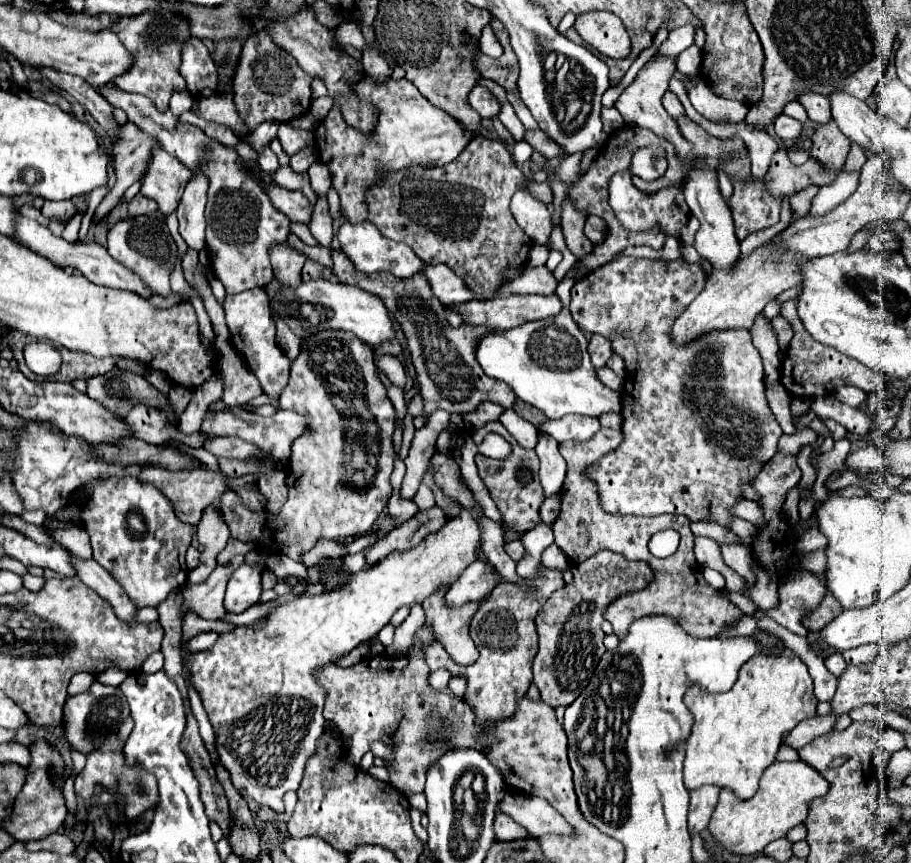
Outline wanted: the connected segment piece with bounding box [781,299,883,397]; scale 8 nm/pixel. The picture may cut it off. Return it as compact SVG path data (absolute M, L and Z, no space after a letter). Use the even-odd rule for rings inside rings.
M797 299L785 301L783 307L781 307L781 313L789 313L789 321L791 321L791 327L795 331L795 337L789 343L787 357L785 357L785 363L791 365L791 371L787 373L791 379L783 379L781 381L785 385L785 389L793 397L825 397L825 395L831 395L841 385L855 385L855 387L863 389L865 393L871 393L879 385L883 385L883 375L879 371L873 371L873 377L871 377L871 369L867 369L863 363L851 359L851 357L847 357L847 355L831 349L831 347L819 345L805 331L803 323L801 323L801 319L797 315Z

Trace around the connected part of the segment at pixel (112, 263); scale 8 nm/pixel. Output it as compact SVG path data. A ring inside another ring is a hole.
M15 213L15 219L17 219L17 237L15 237L15 241L21 243L21 245L25 245L25 247L29 247L31 251L47 257L47 259L53 261L55 265L61 265L61 267L67 267L67 265L69 265L69 267L73 267L73 269L79 269L89 281L93 281L93 283L97 283L97 285L103 285L103 287L133 291L133 293L137 293L137 295L143 297L143 299L149 299L149 297L155 295L155 291L149 289L149 287L141 281L139 275L135 275L133 271L125 269L119 261L115 261L115 259L107 253L107 249L105 249L103 245L99 245L99 243L73 243L73 245L71 245L71 243L67 243L63 237L55 237L47 227L39 225L39 223L33 221L33 219L23 217L21 213Z

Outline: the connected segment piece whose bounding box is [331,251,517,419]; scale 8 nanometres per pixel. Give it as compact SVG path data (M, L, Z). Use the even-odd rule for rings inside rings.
M331 251L331 255L335 263L333 273L339 277L341 283L351 283L369 293L379 295L385 307L389 309L389 313L399 321L407 337L413 367L417 371L419 391L423 397L423 411L427 419L437 409L465 415L475 411L475 407L483 401L493 401L507 409L513 407L517 397L511 393L511 389L501 381L491 381L483 373L483 369L479 369L479 363L475 359L475 349L479 341L485 335L489 335L491 329L469 325L469 323L451 327L447 321L447 307L433 295L427 277L421 273L415 273L409 279L397 279L395 275L383 273L383 271L375 275L367 275L357 271L345 253Z

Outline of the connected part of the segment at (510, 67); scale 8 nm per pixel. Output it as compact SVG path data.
M495 19L491 21L491 29L495 31L495 37L503 45L505 53L499 59L491 59L491 57L487 57L479 51L477 57L475 57L475 67L481 71L481 77L487 77L487 79L499 83L507 91L517 91L515 81L517 81L517 75L519 75L519 65L517 65L517 59L515 59L511 45L509 45L507 29L503 29L503 25Z

